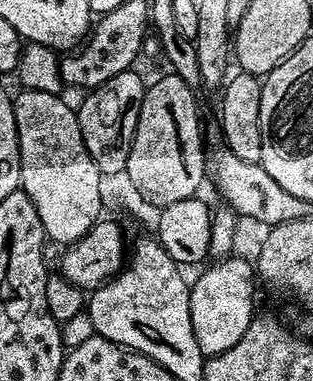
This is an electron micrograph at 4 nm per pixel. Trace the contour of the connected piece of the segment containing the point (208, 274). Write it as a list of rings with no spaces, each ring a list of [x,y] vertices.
[[[230,256],[214,261],[214,266],[206,265],[197,279],[192,279],[189,287],[189,303],[191,304],[191,328],[195,328],[195,340],[199,340],[201,353],[212,356],[219,352],[227,352],[227,348],[235,348],[239,340],[243,340],[243,332],[253,322],[253,278],[255,282],[255,270],[238,256]]]

